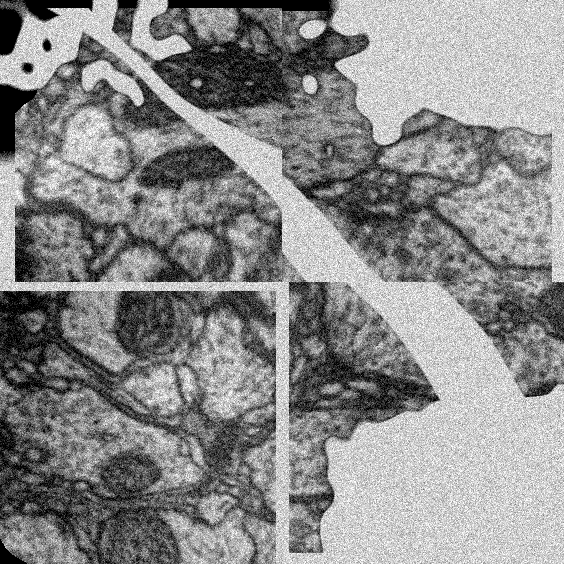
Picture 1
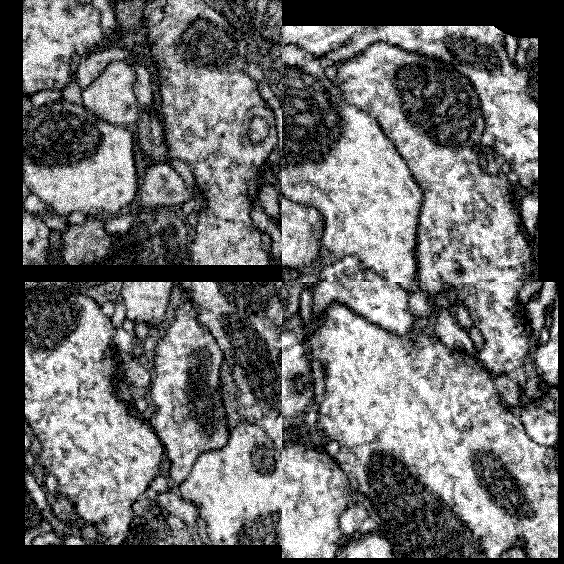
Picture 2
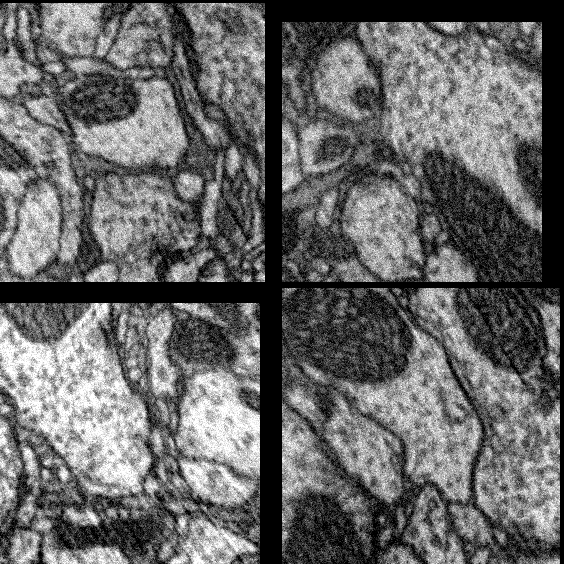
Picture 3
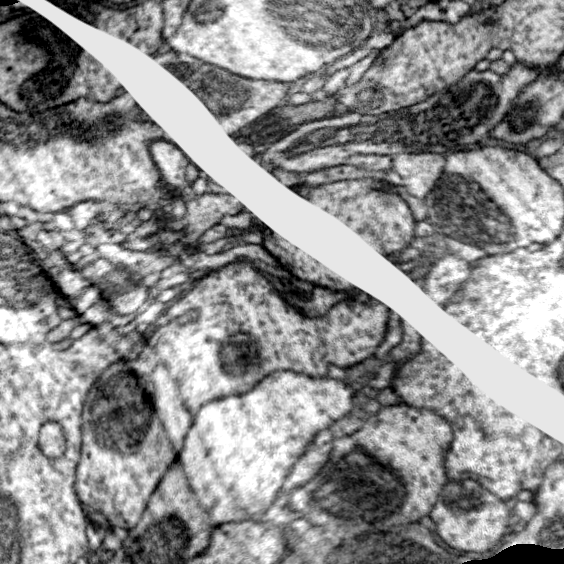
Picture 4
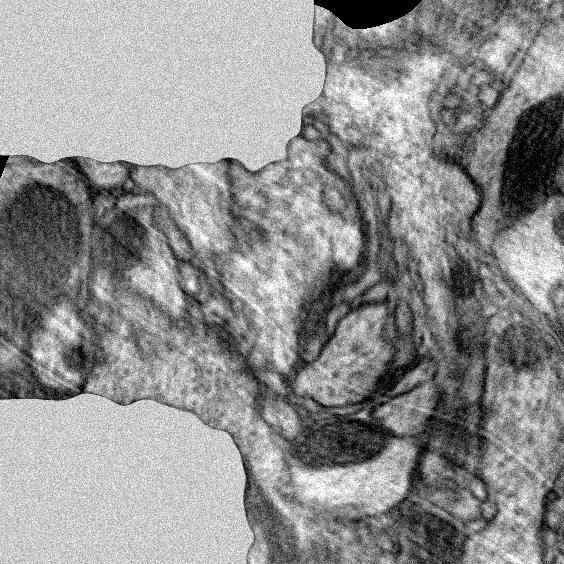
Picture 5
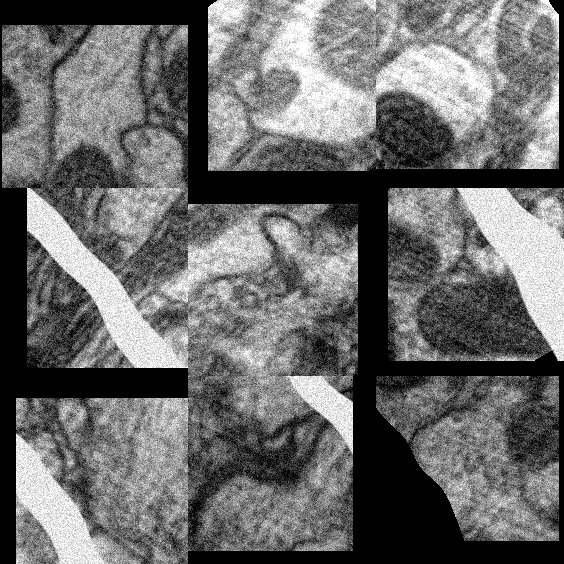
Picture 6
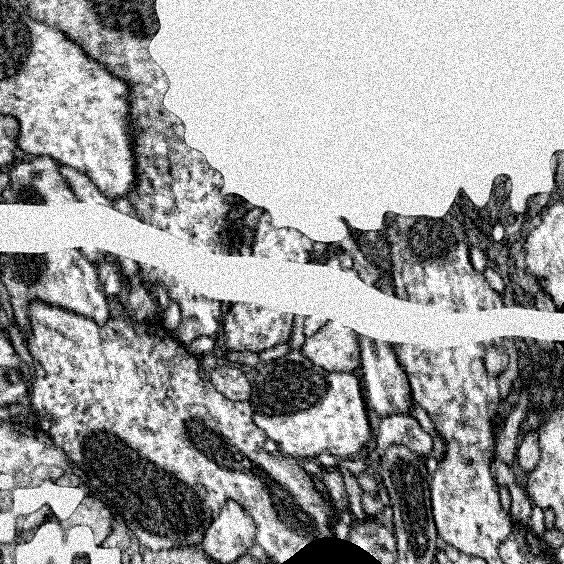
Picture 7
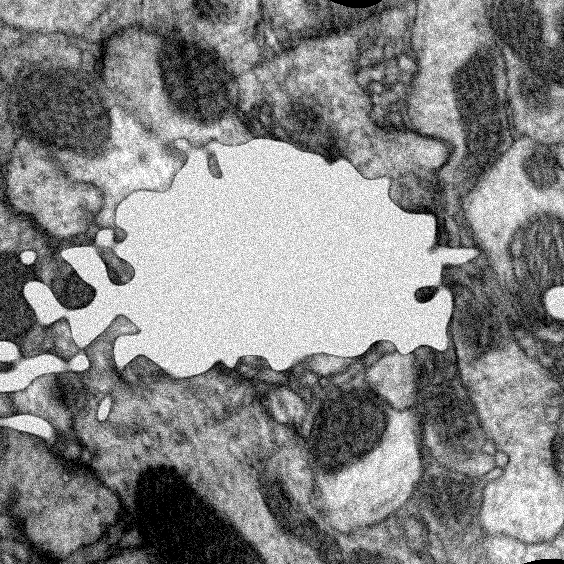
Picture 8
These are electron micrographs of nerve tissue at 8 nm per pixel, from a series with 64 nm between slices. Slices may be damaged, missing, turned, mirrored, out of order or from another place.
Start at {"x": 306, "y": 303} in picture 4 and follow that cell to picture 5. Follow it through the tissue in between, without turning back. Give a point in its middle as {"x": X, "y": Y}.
{"x": 314, "y": 348}

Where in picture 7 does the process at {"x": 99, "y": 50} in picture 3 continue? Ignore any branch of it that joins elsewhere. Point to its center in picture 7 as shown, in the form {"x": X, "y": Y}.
{"x": 340, "y": 262}

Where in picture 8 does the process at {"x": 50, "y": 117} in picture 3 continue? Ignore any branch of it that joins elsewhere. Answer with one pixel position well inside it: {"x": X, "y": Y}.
{"x": 285, "y": 407}

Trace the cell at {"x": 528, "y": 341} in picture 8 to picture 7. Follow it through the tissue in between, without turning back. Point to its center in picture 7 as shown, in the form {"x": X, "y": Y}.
{"x": 478, "y": 260}

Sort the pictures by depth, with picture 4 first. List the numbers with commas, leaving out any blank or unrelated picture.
4, 6, 8, 5, 7, 2, 1, 3

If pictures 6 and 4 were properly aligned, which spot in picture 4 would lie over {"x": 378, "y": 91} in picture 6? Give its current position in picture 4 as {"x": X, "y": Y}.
{"x": 452, "y": 167}

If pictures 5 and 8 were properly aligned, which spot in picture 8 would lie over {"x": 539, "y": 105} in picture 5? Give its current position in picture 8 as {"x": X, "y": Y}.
{"x": 463, "y": 67}

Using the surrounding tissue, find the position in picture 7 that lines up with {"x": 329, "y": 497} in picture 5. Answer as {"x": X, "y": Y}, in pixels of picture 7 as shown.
{"x": 305, "y": 447}

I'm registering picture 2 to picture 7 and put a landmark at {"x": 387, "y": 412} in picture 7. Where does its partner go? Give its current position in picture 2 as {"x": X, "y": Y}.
{"x": 153, "y": 171}

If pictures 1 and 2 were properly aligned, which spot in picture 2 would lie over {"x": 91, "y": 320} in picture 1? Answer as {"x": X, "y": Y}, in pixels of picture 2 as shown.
{"x": 104, "y": 179}

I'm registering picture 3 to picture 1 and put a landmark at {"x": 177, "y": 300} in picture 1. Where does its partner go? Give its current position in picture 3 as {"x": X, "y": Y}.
{"x": 60, "y": 90}

